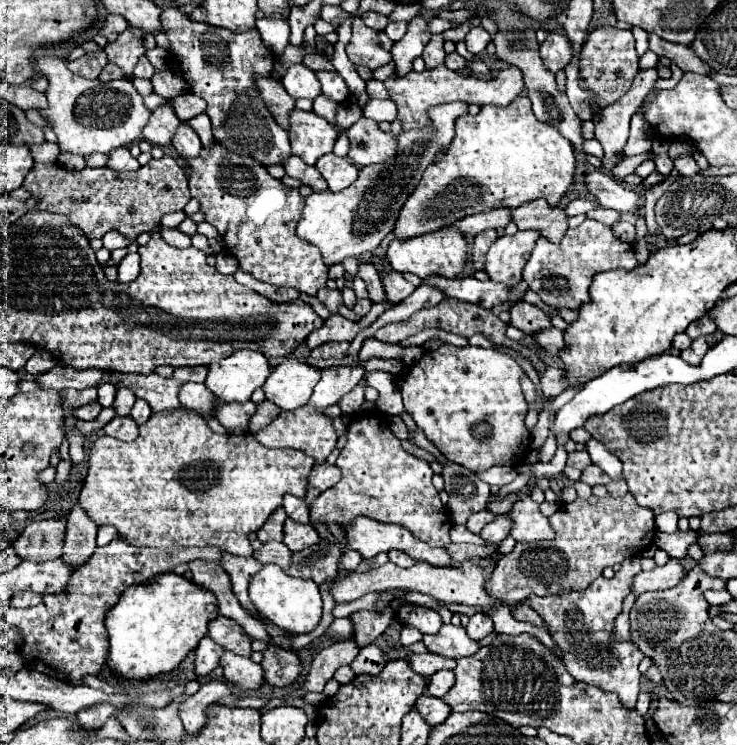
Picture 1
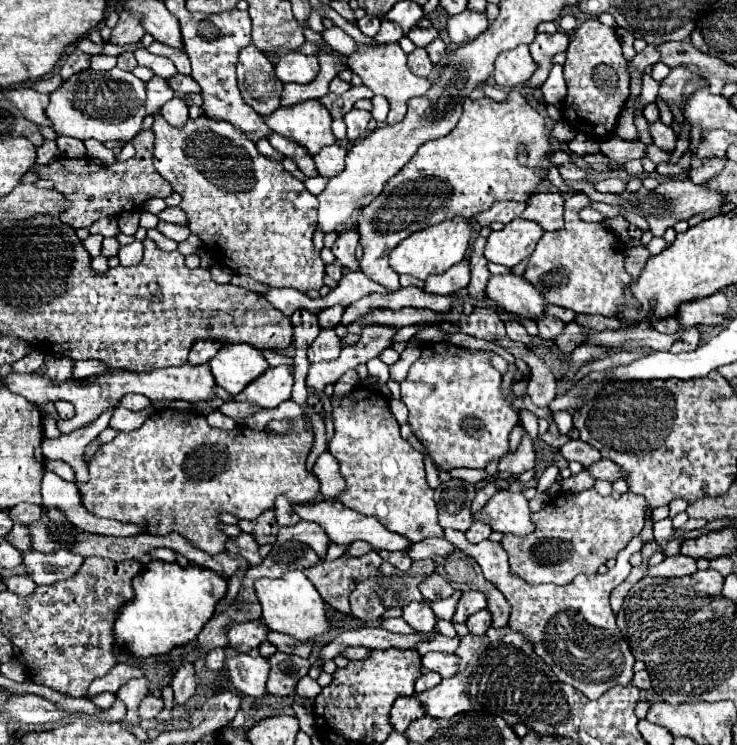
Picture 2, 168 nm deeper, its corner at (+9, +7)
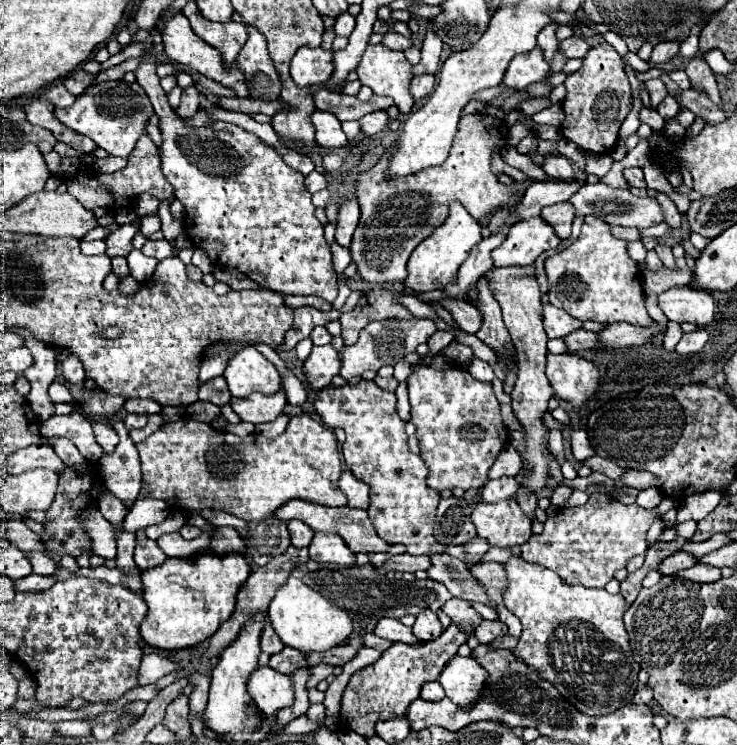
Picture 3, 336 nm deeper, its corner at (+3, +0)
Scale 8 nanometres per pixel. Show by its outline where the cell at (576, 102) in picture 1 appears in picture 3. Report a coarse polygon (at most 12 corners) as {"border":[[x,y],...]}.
{"border":[[547,25],[537,37],[547,63],[551,63],[559,41],[557,25]]}

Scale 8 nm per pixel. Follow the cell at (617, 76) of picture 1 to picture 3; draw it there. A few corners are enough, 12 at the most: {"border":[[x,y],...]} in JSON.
{"border":[[591,47],[567,77],[563,137],[609,153],[631,111],[623,59]]}

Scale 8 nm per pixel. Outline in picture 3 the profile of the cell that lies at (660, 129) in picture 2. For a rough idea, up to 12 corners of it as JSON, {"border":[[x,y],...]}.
{"border":[[643,107],[639,119],[661,133],[663,119],[655,109]]}

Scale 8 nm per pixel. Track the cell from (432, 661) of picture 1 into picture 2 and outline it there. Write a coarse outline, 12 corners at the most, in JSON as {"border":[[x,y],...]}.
{"border":[[429,652],[423,666],[451,678],[459,672],[459,656]]}

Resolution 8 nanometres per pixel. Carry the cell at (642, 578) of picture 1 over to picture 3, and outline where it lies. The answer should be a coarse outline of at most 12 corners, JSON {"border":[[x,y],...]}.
{"border":[[697,563],[679,571],[677,577],[695,583],[721,579],[717,567]]}

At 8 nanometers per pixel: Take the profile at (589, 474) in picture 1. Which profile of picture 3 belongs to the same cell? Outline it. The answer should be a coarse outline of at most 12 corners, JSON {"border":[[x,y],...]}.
{"border":[[623,471],[621,485],[647,489],[659,481],[647,471]]}

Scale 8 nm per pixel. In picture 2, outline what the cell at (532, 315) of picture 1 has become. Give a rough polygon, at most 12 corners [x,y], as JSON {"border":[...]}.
{"border":[[553,316],[537,320],[539,338],[555,340],[563,322]]}

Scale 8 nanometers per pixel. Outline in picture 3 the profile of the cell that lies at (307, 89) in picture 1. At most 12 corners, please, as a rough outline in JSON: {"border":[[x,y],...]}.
{"border":[[301,47],[291,59],[297,87],[325,83],[333,51]]}

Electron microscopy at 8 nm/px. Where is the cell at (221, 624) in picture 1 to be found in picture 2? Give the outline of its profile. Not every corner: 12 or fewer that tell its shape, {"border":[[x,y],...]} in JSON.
{"border":[[261,622],[231,624],[229,646],[249,652],[267,640]]}

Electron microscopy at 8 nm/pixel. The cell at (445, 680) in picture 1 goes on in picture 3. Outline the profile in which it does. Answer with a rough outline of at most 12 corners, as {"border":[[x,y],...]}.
{"border":[[437,681],[425,683],[421,697],[425,701],[439,701],[445,697]]}

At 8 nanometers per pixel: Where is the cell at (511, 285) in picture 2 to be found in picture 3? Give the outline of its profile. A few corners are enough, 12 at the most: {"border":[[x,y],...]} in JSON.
{"border":[[543,303],[547,337],[565,337],[581,321],[551,303]]}

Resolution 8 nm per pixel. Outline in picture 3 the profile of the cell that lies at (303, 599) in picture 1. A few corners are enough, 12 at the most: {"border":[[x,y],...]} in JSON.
{"border":[[291,577],[269,605],[275,633],[303,653],[341,645],[345,609]]}

